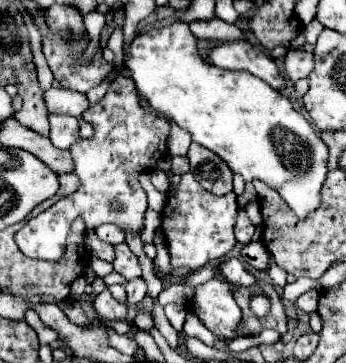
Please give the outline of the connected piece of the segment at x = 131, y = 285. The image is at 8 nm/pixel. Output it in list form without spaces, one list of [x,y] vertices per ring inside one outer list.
[[[134,278],[128,284],[124,284],[128,294],[128,304],[138,304],[146,296],[146,282],[142,278]]]

